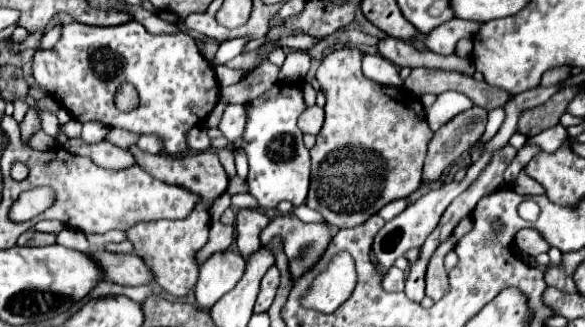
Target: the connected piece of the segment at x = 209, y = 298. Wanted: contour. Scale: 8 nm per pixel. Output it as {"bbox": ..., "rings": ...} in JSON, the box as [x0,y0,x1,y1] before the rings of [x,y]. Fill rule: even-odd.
{"bbox":[195,251,245,311],"rings":[[[235,251],[213,253],[199,271],[195,285],[195,301],[209,311],[225,293],[229,293],[245,273],[245,261]]]}

